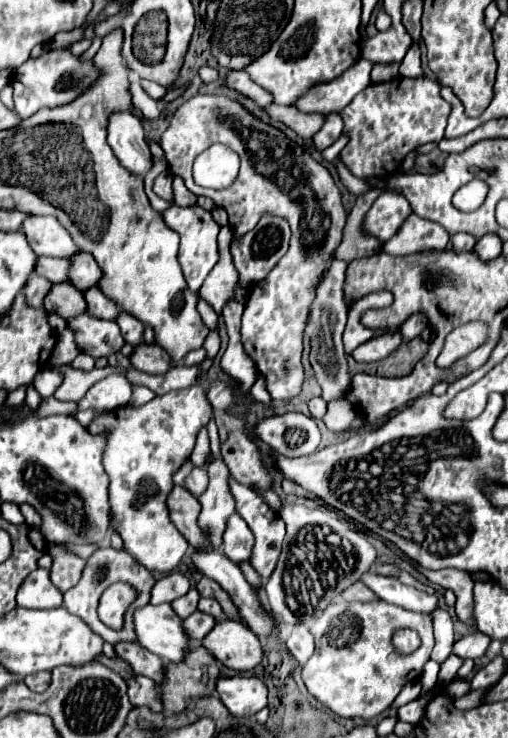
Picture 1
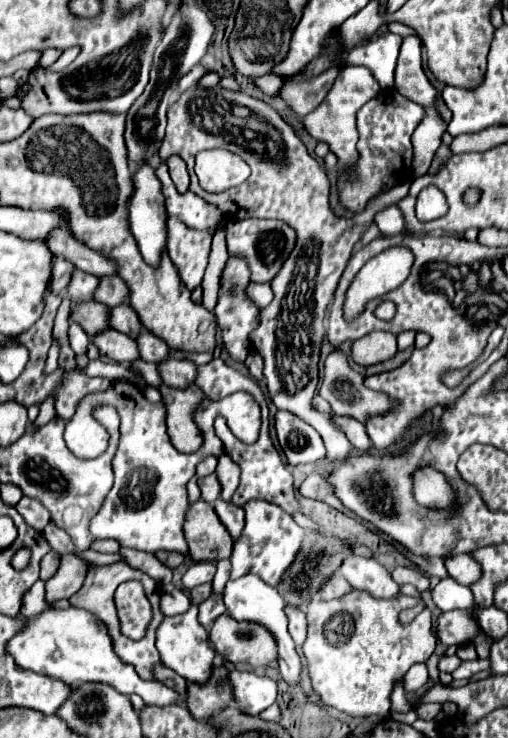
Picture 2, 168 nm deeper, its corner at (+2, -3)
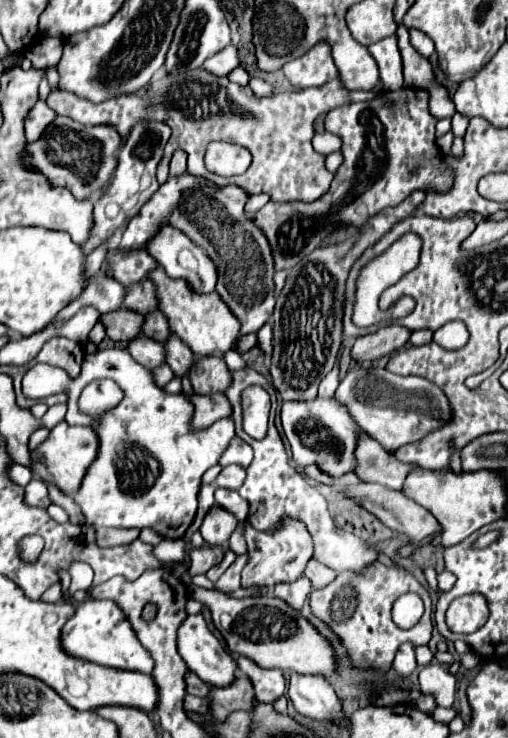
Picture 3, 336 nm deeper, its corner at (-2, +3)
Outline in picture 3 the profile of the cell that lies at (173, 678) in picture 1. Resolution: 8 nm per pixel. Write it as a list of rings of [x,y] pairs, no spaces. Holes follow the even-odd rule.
[[[239,676],[233,684],[225,688],[213,688],[209,694],[209,710],[213,718],[227,718],[233,710],[251,710],[253,708],[253,686],[247,676]]]

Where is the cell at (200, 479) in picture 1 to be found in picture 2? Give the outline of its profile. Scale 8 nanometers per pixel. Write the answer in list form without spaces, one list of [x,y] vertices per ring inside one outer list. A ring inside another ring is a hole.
[[[215,474],[199,478],[199,488],[201,488],[201,498],[205,502],[209,502],[209,504],[215,502],[219,498],[219,494],[221,494],[221,484],[219,484],[219,480],[217,480]]]

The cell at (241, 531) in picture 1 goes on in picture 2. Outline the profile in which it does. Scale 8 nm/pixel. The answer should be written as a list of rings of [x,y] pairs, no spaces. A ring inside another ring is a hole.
[[[219,498],[215,502],[215,512],[221,518],[221,522],[225,524],[225,528],[229,530],[229,534],[233,536],[233,540],[237,540],[239,534],[241,534],[243,524],[245,524],[245,512],[243,512],[243,508],[239,508],[239,506],[235,506],[235,504],[225,502],[225,500]]]

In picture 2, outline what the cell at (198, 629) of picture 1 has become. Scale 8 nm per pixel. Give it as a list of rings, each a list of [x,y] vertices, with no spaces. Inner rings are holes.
[[[211,594],[205,602],[199,604],[199,622],[209,630],[211,624],[213,624],[213,620],[215,620],[217,616],[221,616],[225,610],[227,610],[227,608],[225,608],[221,596],[213,596],[213,594]]]

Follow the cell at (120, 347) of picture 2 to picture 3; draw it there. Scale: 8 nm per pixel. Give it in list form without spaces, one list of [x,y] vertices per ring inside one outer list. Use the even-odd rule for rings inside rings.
[[[137,336],[127,342],[127,352],[145,368],[153,370],[165,362],[165,354],[161,354],[161,344],[153,342],[151,338]]]

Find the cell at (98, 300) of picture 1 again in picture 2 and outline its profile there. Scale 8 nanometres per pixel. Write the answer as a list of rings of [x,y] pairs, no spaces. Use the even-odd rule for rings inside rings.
[[[121,304],[121,306],[113,308],[109,320],[111,320],[111,328],[115,328],[119,332],[125,332],[125,334],[129,334],[133,338],[137,338],[141,334],[141,330],[143,330],[137,312],[129,304]]]

